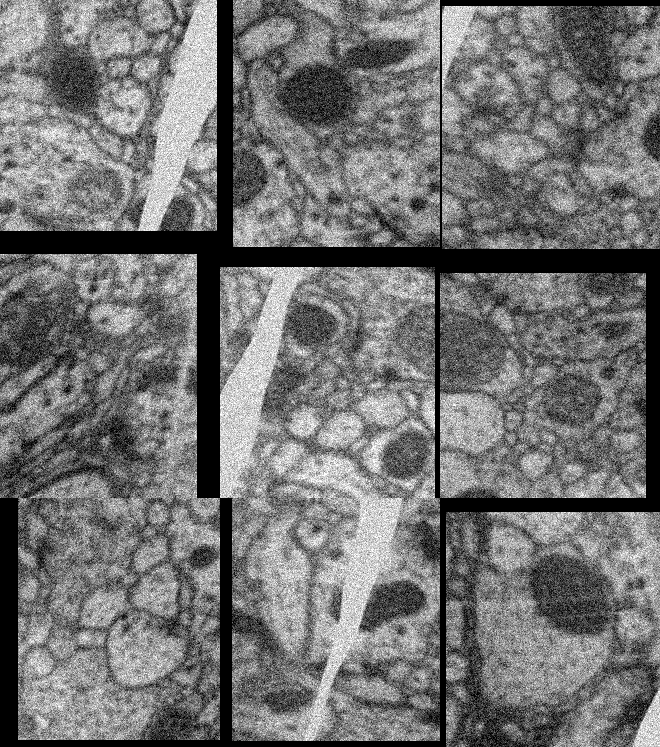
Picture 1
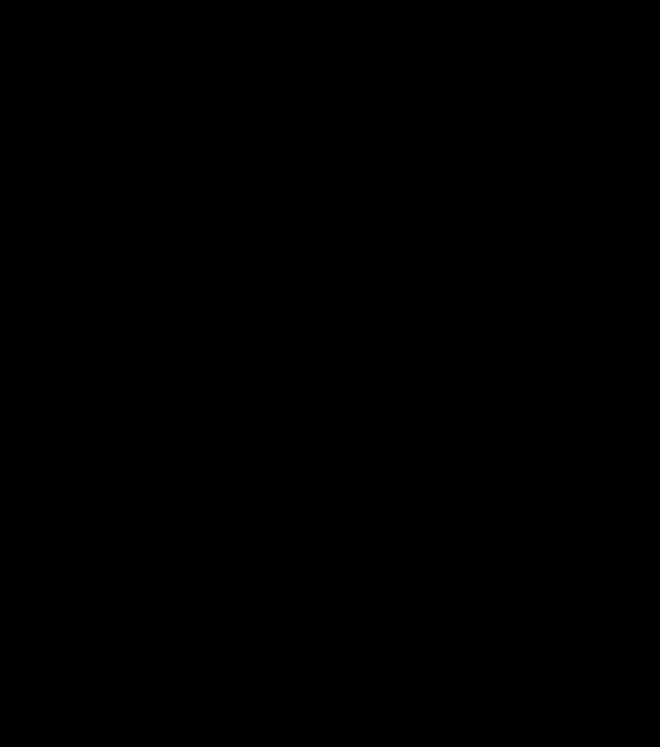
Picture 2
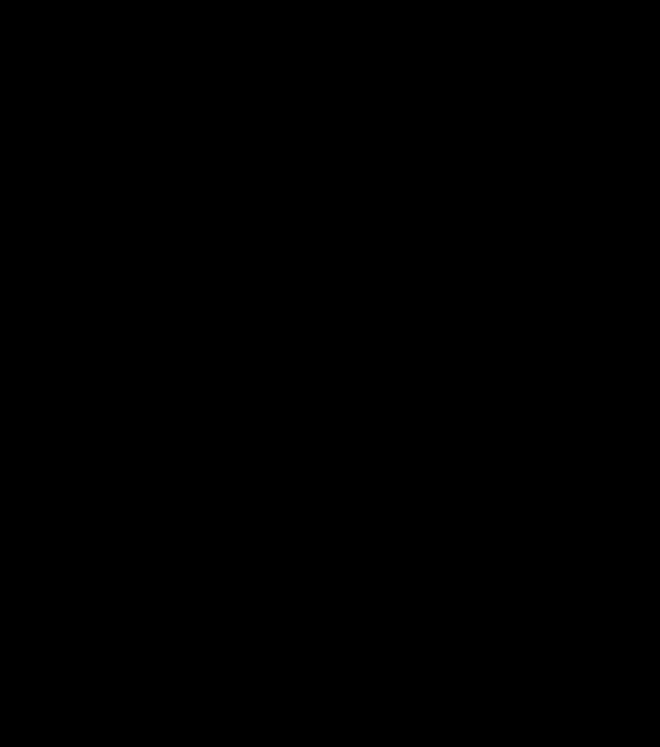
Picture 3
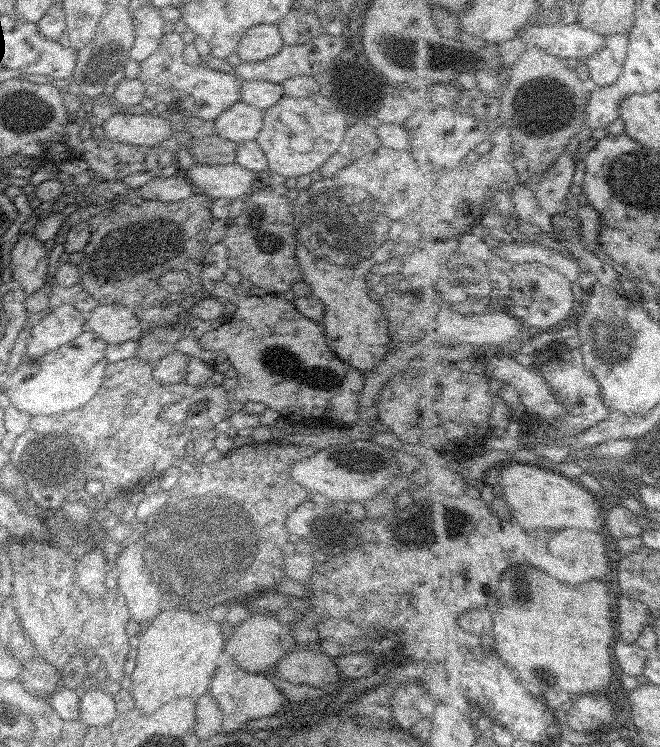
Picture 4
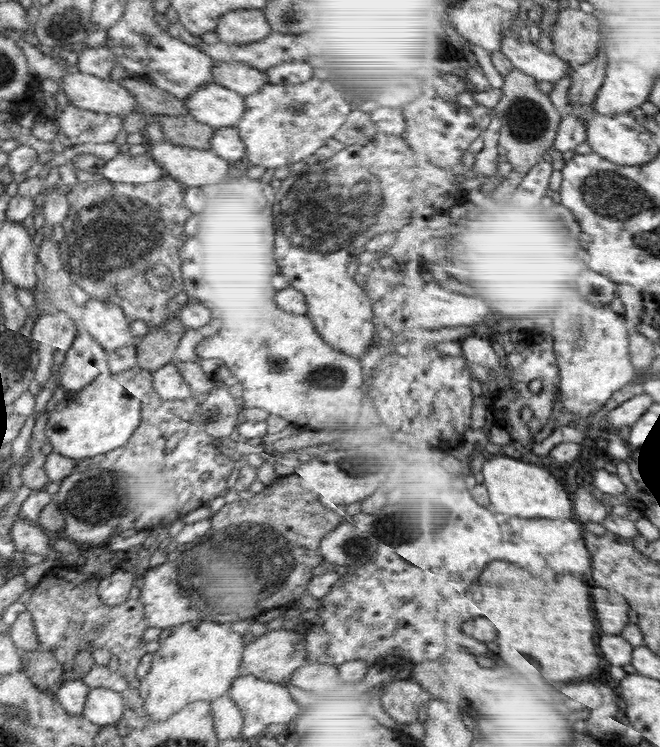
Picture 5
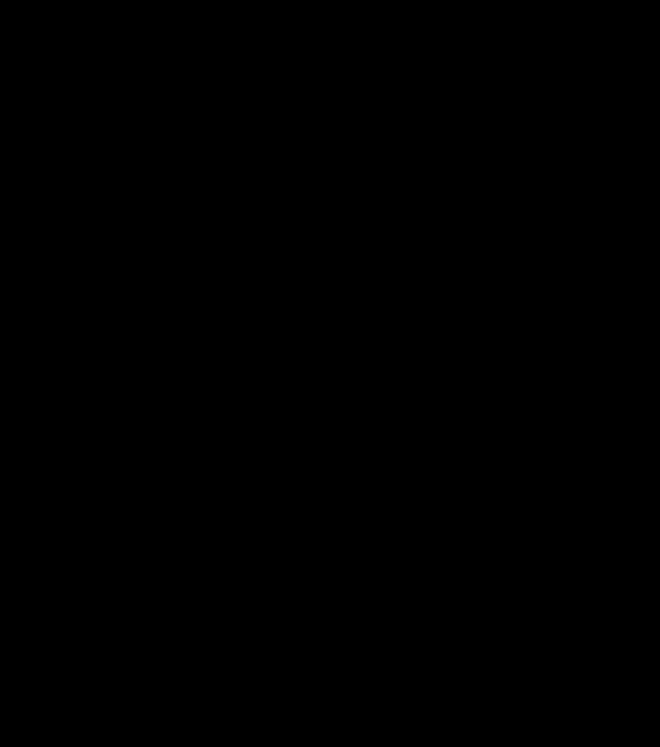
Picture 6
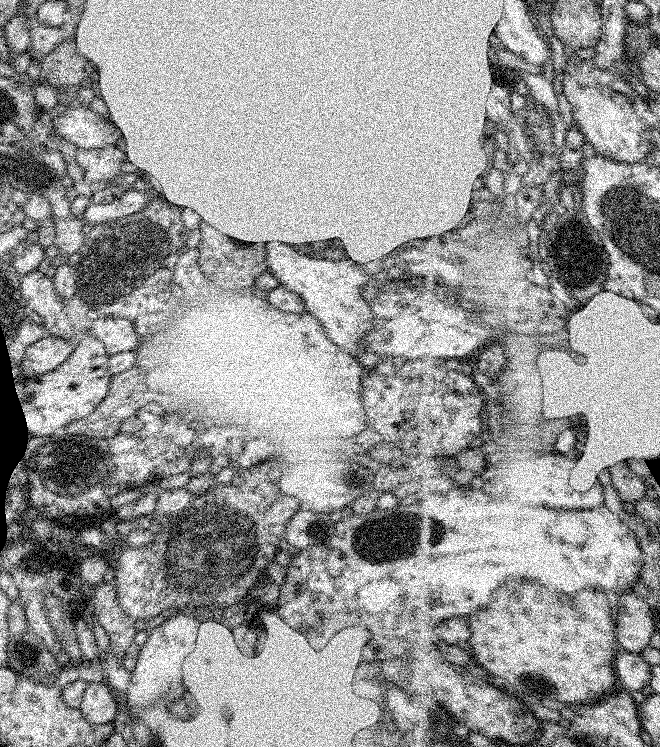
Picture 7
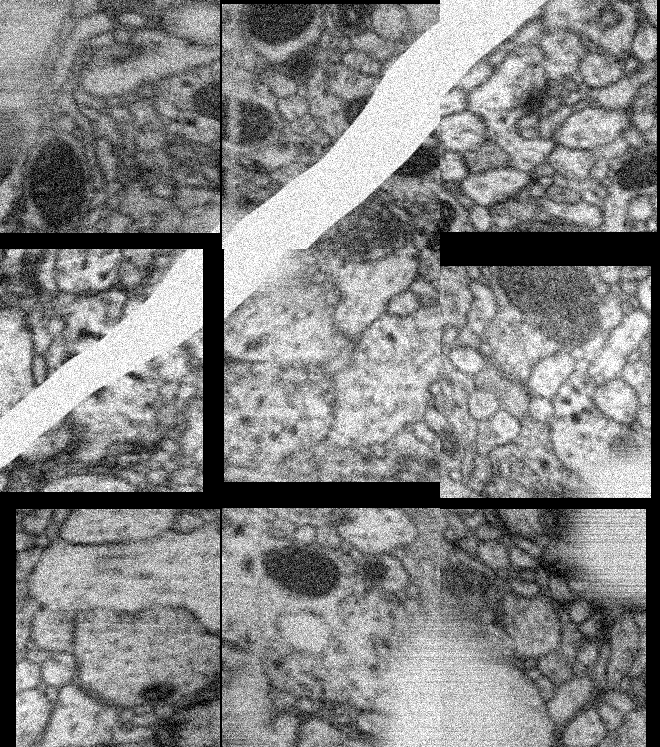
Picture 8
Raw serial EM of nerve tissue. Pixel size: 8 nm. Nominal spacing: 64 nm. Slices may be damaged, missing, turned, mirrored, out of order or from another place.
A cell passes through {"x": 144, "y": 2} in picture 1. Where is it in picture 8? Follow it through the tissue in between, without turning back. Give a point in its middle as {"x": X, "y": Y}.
{"x": 386, "y": 19}

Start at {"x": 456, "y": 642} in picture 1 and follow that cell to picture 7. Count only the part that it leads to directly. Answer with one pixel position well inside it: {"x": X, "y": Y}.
{"x": 637, "y": 623}

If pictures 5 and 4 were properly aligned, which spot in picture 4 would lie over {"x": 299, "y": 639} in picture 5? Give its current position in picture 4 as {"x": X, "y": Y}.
{"x": 276, "y": 628}

